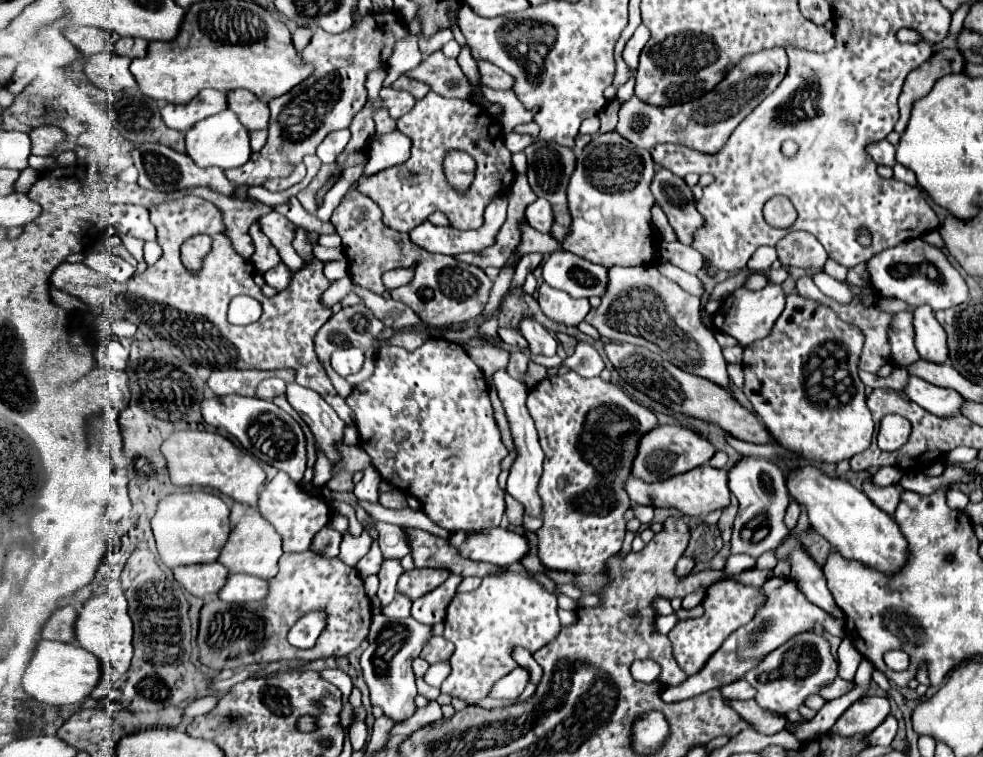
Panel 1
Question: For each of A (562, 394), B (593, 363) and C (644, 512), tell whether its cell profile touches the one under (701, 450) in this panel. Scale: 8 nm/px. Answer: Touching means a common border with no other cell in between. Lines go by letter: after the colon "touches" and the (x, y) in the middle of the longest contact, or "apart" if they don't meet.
A: touches (638, 448)
B: apart
C: apart

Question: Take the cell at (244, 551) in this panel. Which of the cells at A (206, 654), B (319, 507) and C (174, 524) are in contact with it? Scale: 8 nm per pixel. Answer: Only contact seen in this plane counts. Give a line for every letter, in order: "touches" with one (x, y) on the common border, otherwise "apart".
A: touches (275, 575)
B: touches (272, 526)
C: touches (228, 532)

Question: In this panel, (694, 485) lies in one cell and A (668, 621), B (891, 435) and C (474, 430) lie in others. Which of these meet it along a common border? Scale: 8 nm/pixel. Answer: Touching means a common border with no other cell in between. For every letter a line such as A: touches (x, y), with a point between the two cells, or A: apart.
A: apart
B: apart
C: apart

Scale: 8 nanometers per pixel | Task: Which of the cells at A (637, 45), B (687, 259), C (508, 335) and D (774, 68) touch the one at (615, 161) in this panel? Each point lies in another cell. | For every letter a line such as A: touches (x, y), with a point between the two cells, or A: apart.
A: apart
B: touches (659, 250)
C: apart
D: touches (630, 141)

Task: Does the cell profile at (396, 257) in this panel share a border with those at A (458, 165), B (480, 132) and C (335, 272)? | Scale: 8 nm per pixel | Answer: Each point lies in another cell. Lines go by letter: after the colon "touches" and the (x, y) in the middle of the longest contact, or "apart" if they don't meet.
A: apart
B: touches (381, 212)
C: touches (347, 266)

